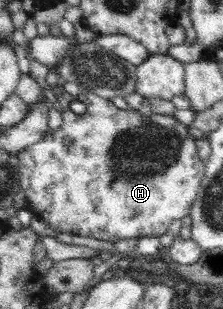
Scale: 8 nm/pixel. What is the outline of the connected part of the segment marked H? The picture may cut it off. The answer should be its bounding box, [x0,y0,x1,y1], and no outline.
[16,90,205,242]

